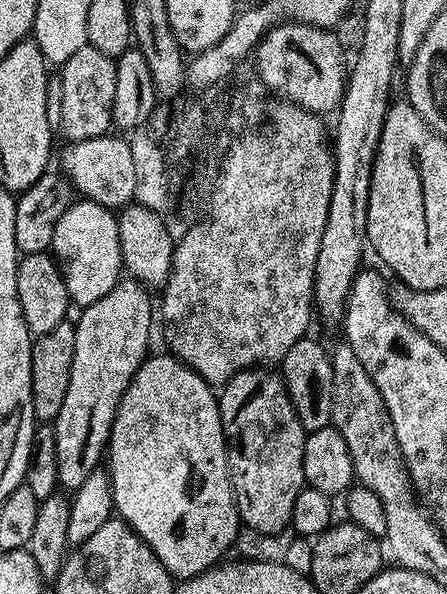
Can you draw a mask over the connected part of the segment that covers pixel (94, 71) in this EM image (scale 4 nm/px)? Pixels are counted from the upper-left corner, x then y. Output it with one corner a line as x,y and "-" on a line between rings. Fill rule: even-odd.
87,43
76,51
60,67
60,80
63,83
63,134
70,136
71,142
87,141
107,136
114,120
114,96
116,95
116,61
96,51

